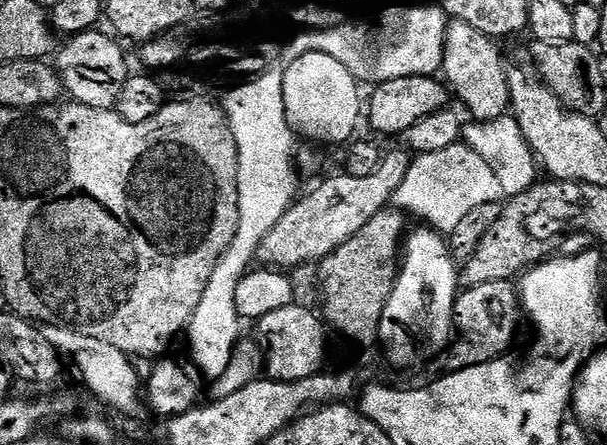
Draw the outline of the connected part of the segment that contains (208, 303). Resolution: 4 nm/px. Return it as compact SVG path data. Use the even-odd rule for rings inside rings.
M268 66L262 75L248 78L232 86L226 92L227 100L222 100L221 103L223 112L227 114L233 137L237 141L239 154L237 237L233 237L233 245L229 245L221 261L217 261L217 269L213 269L213 277L209 277L209 285L205 285L201 305L197 305L197 313L193 313L185 332L187 351L191 354L190 366L196 372L199 370L207 381L213 381L224 372L230 363L236 342L240 338L241 320L235 308L237 285L244 275L252 270L259 254L261 241L273 229L273 225L281 221L283 214L291 208L291 204L297 198L295 192L297 173L293 160L297 136L287 123L283 73L282 66Z

